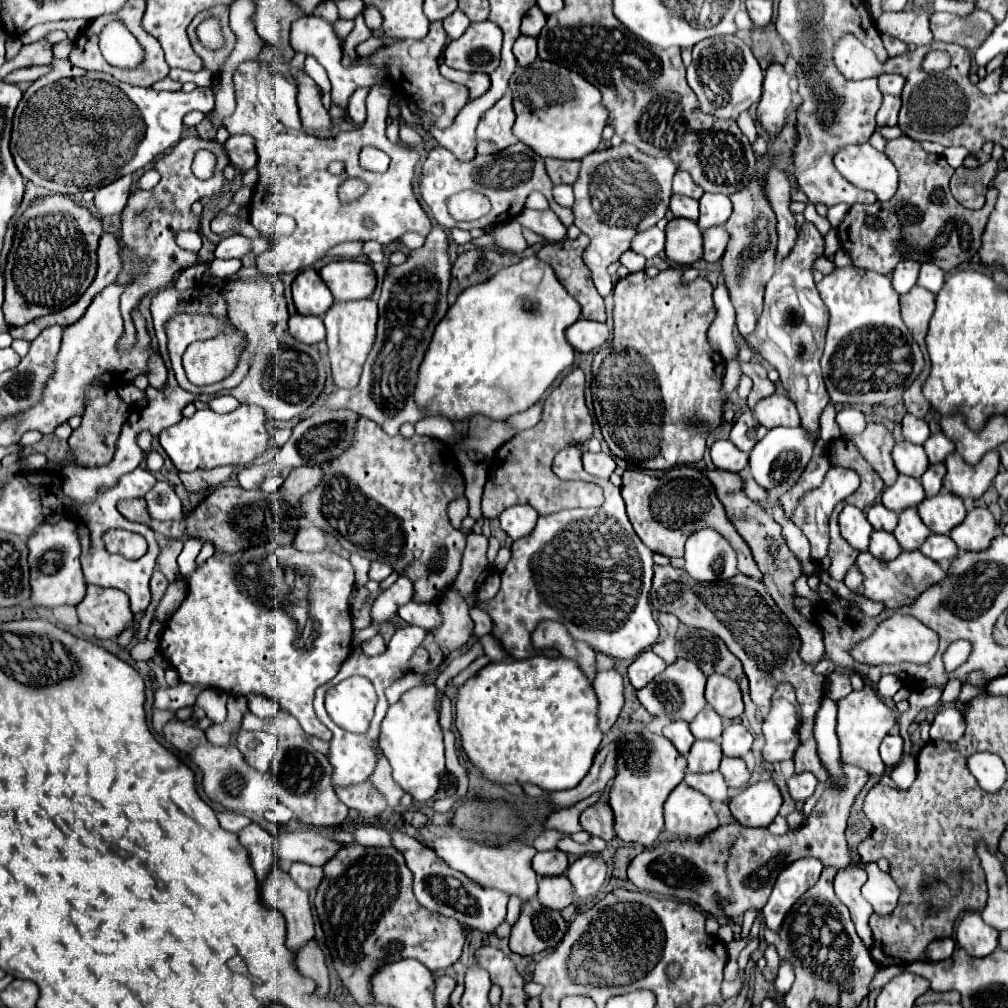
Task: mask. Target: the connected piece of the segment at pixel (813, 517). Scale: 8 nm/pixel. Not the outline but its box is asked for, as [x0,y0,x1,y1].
[793,467,859,561]

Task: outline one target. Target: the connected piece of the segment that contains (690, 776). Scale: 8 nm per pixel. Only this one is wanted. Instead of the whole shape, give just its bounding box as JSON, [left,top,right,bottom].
[683,771,729,801]

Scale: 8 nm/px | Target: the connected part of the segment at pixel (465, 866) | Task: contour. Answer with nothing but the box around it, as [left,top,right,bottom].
[433,835,537,903]

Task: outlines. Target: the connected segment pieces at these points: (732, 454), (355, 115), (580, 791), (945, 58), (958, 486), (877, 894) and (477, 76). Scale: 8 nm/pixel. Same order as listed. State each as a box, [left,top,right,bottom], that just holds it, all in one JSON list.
[[711,441,749,473],[349,87,369,125],[547,741,617,807],[923,51,949,71],[943,451,1001,499],[861,862,899,915],[441,65,491,99]]

